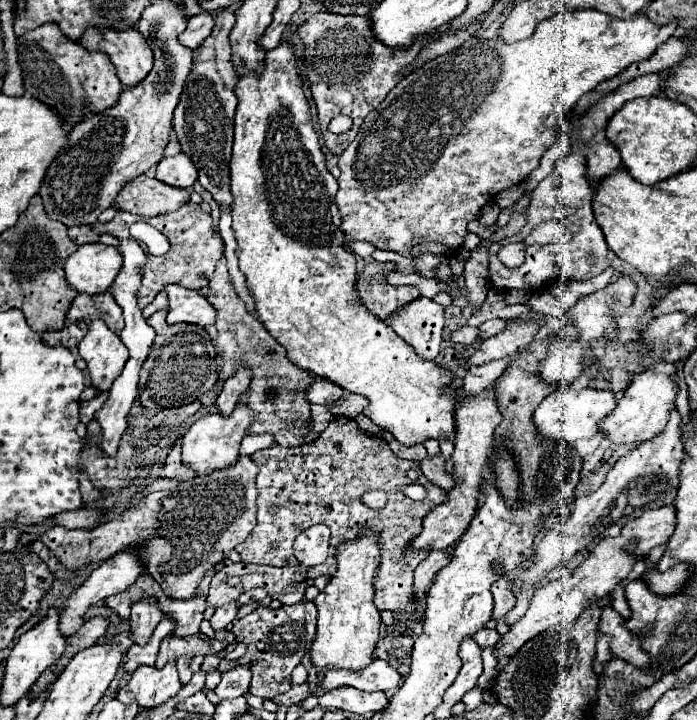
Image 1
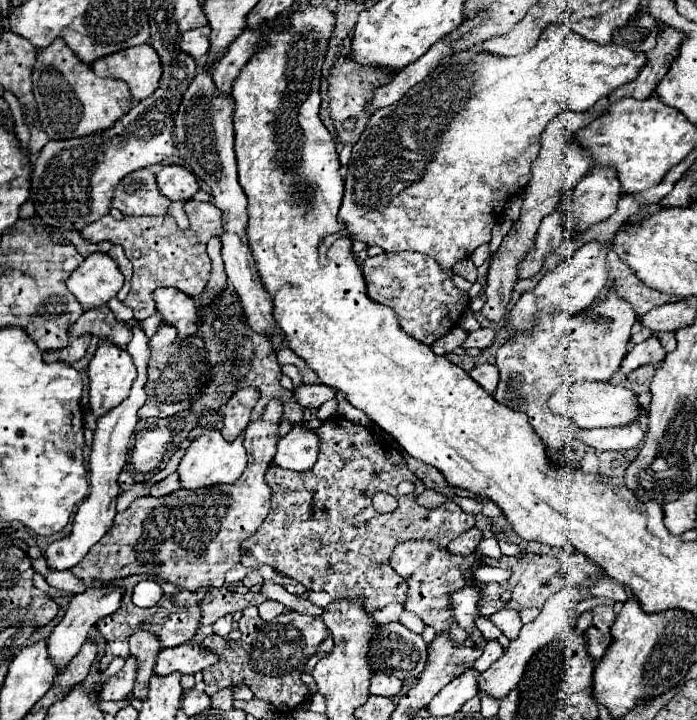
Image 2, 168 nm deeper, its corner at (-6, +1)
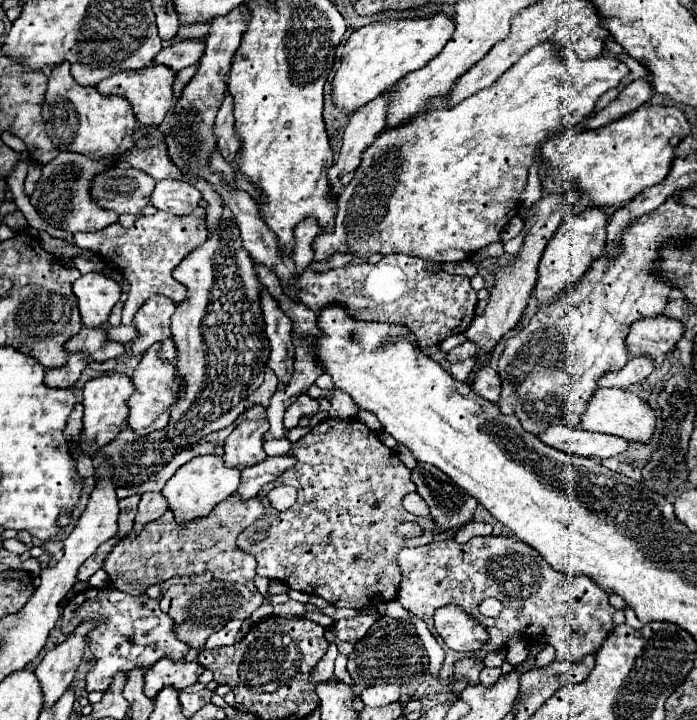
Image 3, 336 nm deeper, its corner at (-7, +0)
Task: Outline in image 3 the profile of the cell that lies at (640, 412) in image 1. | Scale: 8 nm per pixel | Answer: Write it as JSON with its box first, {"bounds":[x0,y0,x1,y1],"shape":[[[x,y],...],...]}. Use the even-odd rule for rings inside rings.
{"bounds":[538,424,628,458],"shape":[[[564,424],[550,426],[544,434],[538,436],[544,444],[564,450],[568,454],[576,456],[594,456],[594,458],[610,458],[628,448],[628,440],[622,440],[618,436],[610,434],[598,434],[598,432],[588,432],[582,428],[568,428]]]}

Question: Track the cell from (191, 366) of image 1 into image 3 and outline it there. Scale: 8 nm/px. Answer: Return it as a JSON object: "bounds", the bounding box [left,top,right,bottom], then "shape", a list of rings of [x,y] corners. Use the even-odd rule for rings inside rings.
{"bounds":[126,344,182,438],"shape":[[[152,344],[132,374],[136,392],[130,396],[130,402],[128,402],[130,414],[128,414],[126,422],[136,432],[138,438],[144,438],[154,430],[162,430],[170,420],[170,408],[182,394],[180,392],[182,388],[180,388],[180,382],[176,376],[176,366],[174,366],[174,362],[166,362],[158,356],[160,348],[162,348],[162,344]]]}

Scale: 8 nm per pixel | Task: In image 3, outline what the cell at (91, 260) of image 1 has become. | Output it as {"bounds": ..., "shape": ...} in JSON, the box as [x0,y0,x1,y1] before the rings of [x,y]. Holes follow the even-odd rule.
{"bounds":[74,272,122,328],"shape":[[[88,272],[74,282],[74,294],[78,298],[84,326],[96,328],[108,322],[110,310],[120,300],[122,288],[118,282],[100,272]]]}

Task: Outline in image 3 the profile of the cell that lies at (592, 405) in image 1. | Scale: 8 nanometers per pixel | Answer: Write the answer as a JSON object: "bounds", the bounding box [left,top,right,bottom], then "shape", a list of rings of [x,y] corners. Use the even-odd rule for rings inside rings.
{"bounds":[580,388,656,442],"shape":[[[598,388],[588,400],[586,410],[582,412],[582,418],[580,418],[580,426],[584,430],[614,434],[634,442],[648,442],[654,432],[654,424],[656,424],[656,414],[644,400],[640,400],[634,392],[616,390],[616,388]]]}

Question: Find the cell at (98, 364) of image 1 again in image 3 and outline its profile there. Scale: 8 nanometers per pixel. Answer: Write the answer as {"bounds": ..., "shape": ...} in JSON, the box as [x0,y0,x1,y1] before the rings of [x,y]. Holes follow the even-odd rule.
{"bounds":[82,372,134,456],"shape":[[[104,372],[98,378],[92,378],[84,384],[84,442],[82,442],[82,450],[92,456],[92,452],[96,452],[100,446],[112,442],[118,434],[120,434],[120,426],[128,416],[128,398],[134,394],[134,382],[130,380],[128,374],[124,372]]]}

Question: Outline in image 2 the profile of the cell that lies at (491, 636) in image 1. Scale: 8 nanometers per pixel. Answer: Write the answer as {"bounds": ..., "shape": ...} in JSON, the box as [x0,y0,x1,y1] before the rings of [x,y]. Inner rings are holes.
{"bounds":[475,641,503,673],"shape":[[[489,641],[489,643],[485,645],[485,649],[483,649],[483,655],[481,655],[481,657],[477,659],[477,663],[475,663],[475,671],[479,671],[479,673],[487,671],[501,655],[503,655],[501,645],[499,645],[497,641]]]}

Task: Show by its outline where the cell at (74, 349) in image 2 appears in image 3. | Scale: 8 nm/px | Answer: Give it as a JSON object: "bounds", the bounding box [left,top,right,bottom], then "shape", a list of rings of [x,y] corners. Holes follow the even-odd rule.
{"bounds":[44,352,88,388],"shape":[[[74,352],[68,356],[68,362],[62,368],[48,368],[44,382],[52,388],[68,388],[80,378],[86,366],[88,366],[86,352],[78,352],[78,354]]]}

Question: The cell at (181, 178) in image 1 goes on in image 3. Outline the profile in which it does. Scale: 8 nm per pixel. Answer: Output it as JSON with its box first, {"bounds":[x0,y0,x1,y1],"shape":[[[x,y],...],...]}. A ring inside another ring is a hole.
{"bounds":[152,180,202,216],"shape":[[[158,180],[152,192],[152,206],[178,216],[190,214],[202,200],[200,190],[184,180]]]}

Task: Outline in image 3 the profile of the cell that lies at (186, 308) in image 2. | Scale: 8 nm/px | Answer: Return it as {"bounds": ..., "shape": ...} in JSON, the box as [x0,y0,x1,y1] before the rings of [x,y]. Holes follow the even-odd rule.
{"bounds":[130,294,176,362],"shape":[[[154,294],[150,296],[150,300],[146,300],[146,304],[138,310],[138,314],[134,316],[134,326],[138,328],[138,338],[132,342],[130,350],[132,354],[140,354],[146,352],[154,342],[162,342],[162,350],[160,356],[166,362],[174,362],[176,360],[176,348],[174,348],[174,338],[170,332],[170,320],[172,314],[176,310],[174,300]]]}

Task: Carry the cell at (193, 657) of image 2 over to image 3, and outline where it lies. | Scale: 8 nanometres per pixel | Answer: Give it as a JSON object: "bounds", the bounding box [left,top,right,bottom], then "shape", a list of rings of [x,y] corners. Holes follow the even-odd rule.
{"bounds":[146,660,204,698],"shape":[[[158,660],[146,670],[146,696],[154,698],[158,690],[164,686],[174,686],[176,690],[182,690],[198,680],[198,676],[204,672],[204,668],[194,660]]]}

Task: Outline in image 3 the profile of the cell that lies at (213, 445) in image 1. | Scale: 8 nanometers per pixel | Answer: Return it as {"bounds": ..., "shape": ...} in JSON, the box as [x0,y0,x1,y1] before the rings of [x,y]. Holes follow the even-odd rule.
{"bounds":[162,454,240,524],"shape":[[[206,454],[206,456],[196,456],[184,466],[178,468],[178,472],[166,482],[162,488],[162,494],[168,498],[168,508],[174,510],[176,522],[184,524],[192,518],[206,516],[218,502],[228,498],[230,494],[236,492],[240,484],[240,470],[238,468],[226,468],[222,456],[216,454]]]}

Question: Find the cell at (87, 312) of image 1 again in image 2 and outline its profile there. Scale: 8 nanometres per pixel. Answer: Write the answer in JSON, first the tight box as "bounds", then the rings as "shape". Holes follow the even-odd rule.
{"bounds":[69,305,131,347],"shape":[[[107,305],[95,311],[85,311],[69,329],[69,337],[81,337],[85,333],[95,335],[99,339],[109,339],[117,347],[125,347],[131,339],[131,327],[127,323],[117,321]]]}

